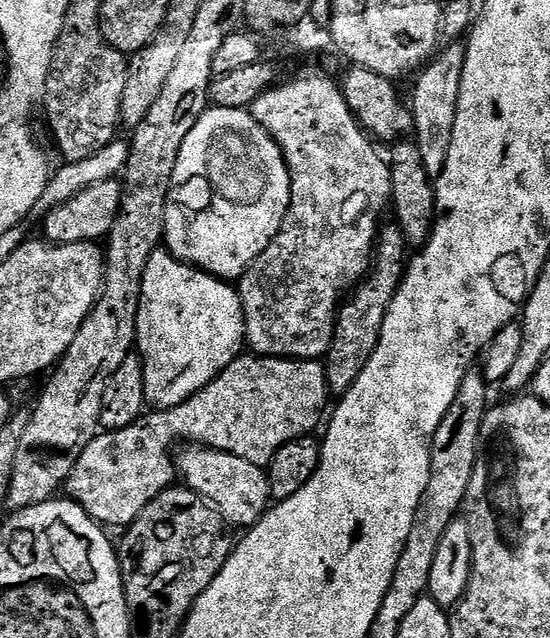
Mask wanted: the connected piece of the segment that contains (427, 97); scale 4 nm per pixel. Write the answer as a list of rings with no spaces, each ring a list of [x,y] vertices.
[[[452,42],[447,46],[449,48],[444,53],[441,51],[415,77],[417,80],[412,88],[412,100],[410,96],[414,141],[421,151],[422,162],[429,170],[443,168],[446,154],[450,154],[450,138],[454,138],[454,118],[458,114],[458,94],[462,90],[462,66],[466,62],[465,45]]]

